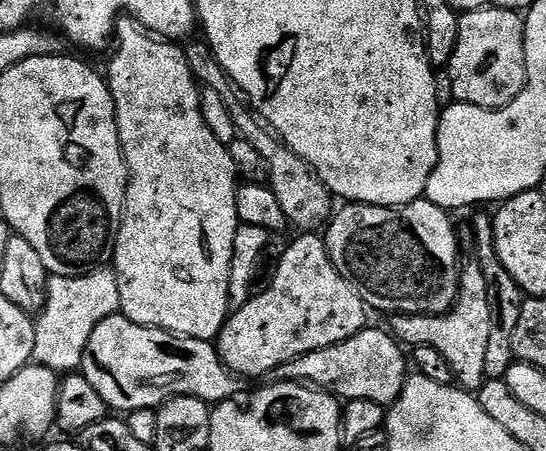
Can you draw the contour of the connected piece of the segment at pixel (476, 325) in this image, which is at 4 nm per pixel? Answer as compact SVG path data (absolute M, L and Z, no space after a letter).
M477 263L467 264L462 271L462 283L458 303L449 313L431 315L426 311L402 311L393 318L392 333L403 346L431 345L452 363L455 382L467 391L481 389L486 381L484 358L488 339L492 336L494 312L488 299L488 283L482 268Z

